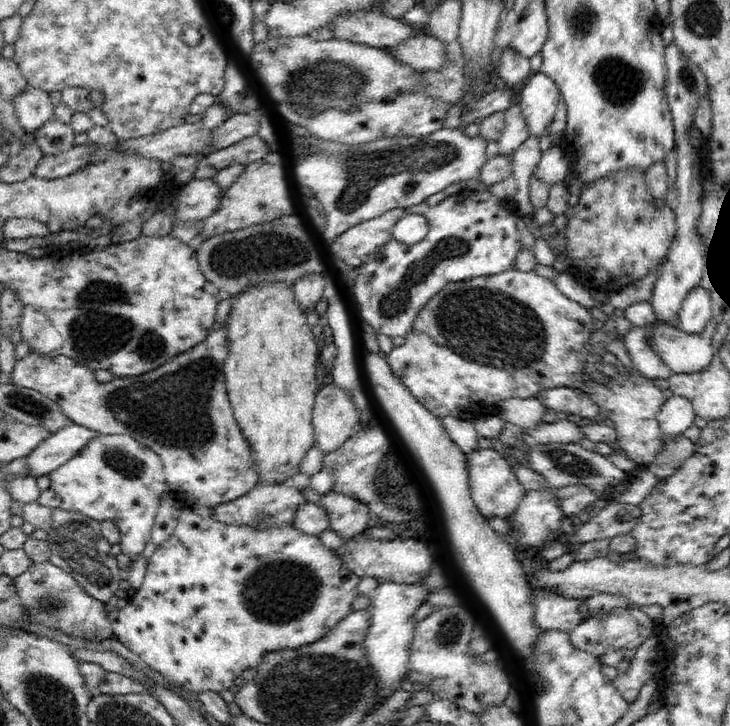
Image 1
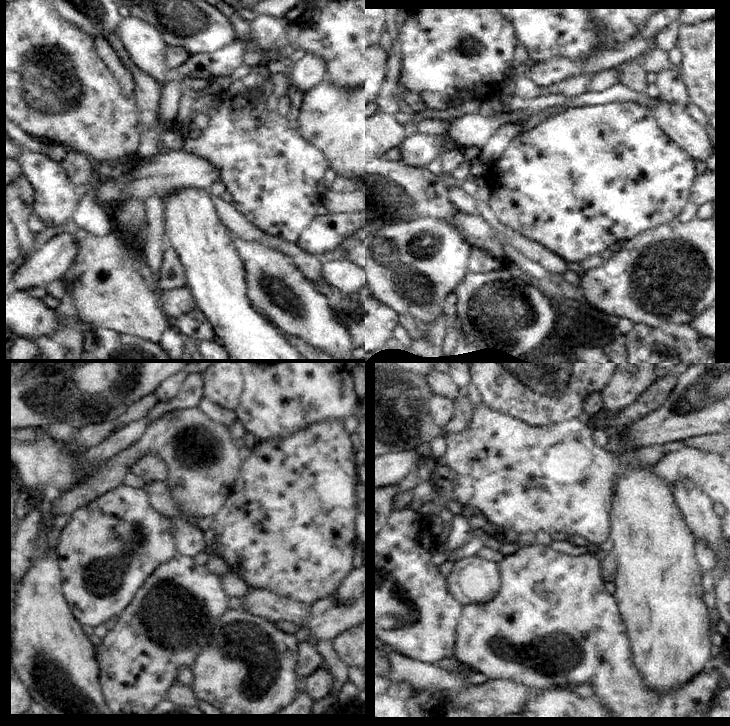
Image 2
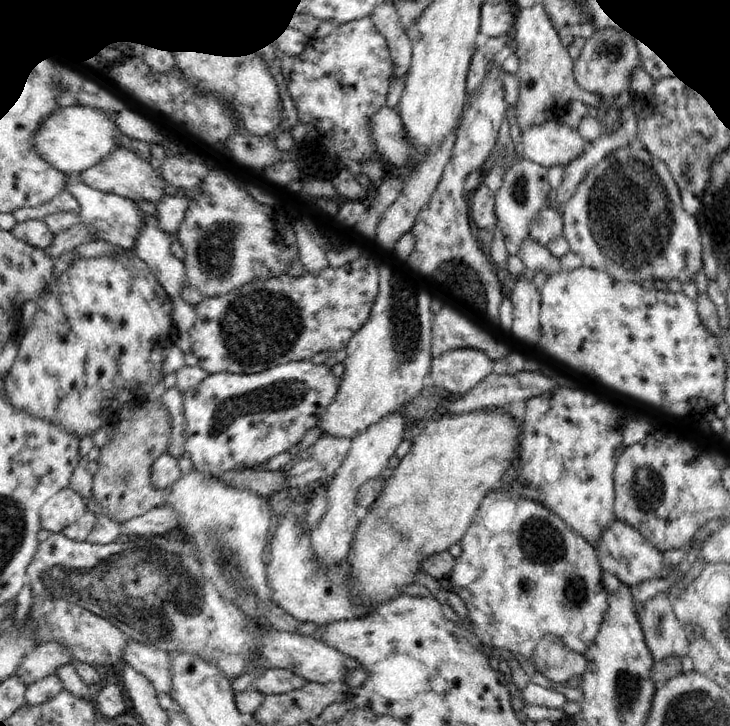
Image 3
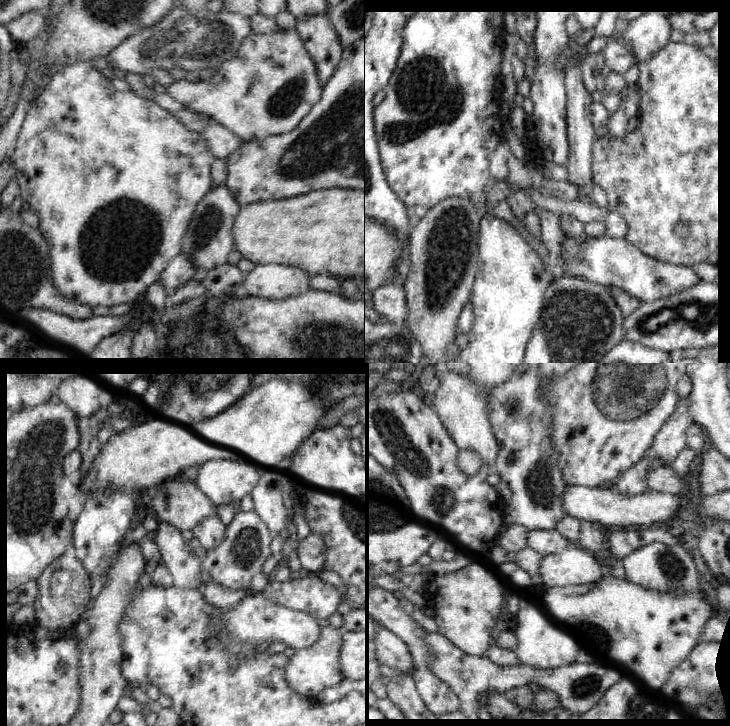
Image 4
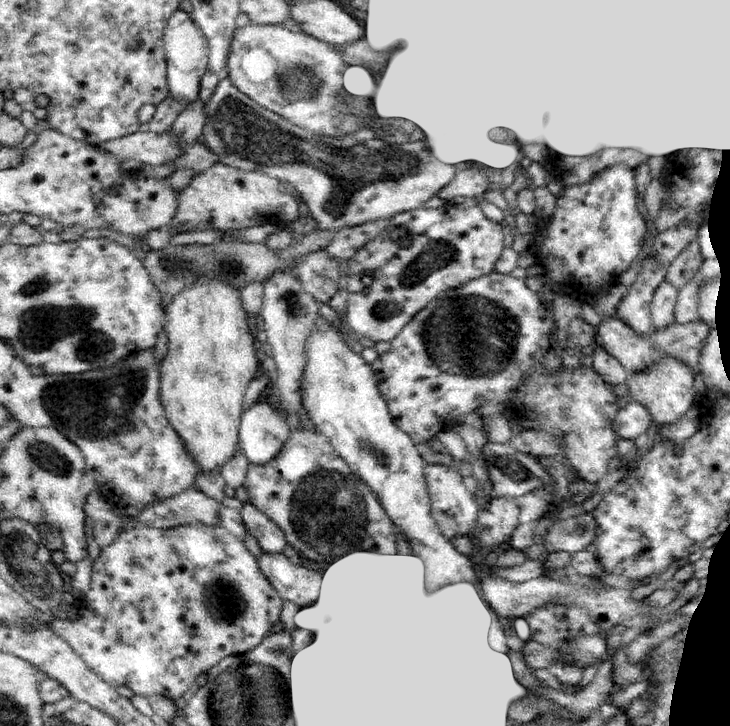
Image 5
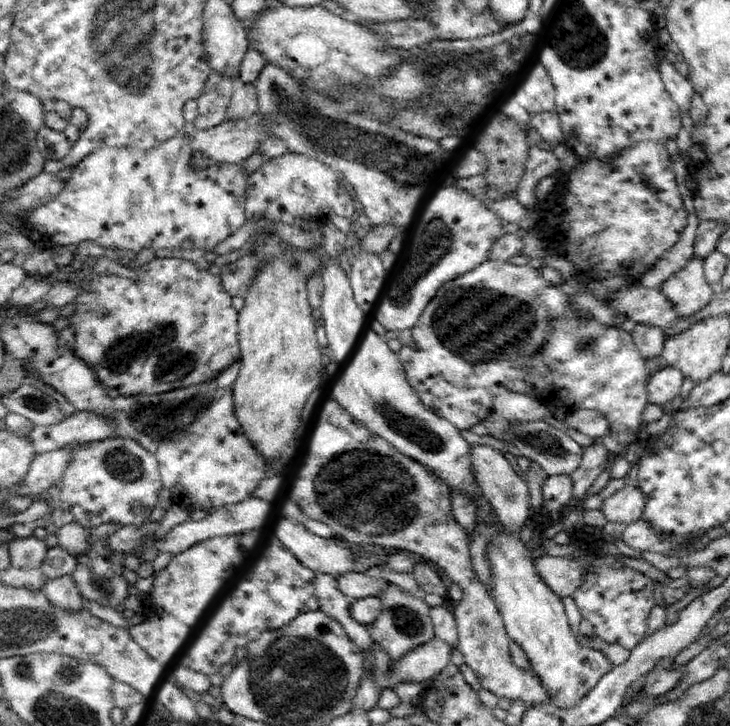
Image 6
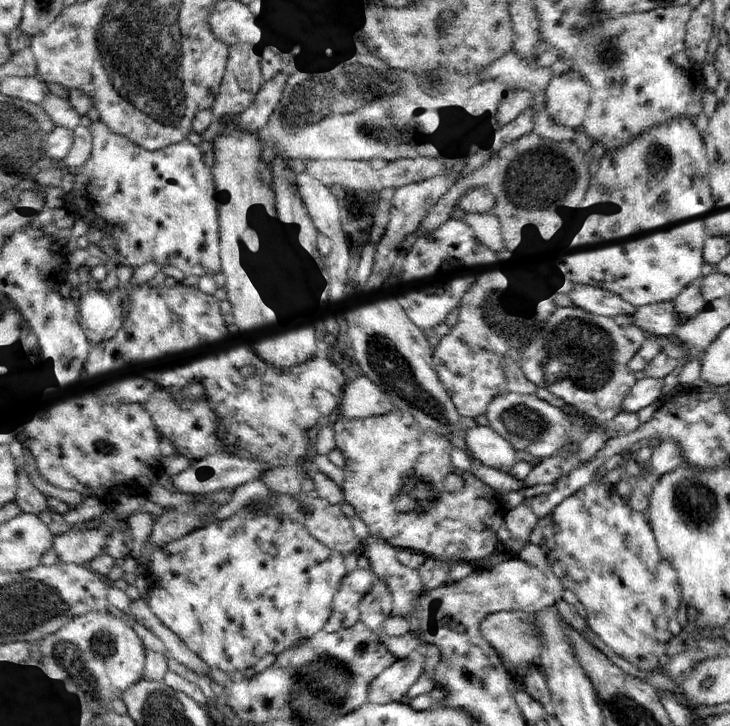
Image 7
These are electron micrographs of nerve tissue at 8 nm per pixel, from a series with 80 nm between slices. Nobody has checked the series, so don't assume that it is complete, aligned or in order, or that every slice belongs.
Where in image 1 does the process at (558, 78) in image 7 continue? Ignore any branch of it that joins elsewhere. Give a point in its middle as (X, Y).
(542, 99)

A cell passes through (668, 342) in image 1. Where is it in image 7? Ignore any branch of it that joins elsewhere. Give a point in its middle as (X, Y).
(601, 302)

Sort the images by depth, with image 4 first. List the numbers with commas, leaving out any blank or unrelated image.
4, 1, 5, 6, 3, 2, 7

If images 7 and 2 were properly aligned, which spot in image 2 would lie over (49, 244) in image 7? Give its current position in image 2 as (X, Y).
(427, 518)

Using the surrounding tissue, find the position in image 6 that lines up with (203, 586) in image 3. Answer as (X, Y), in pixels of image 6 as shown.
(388, 124)

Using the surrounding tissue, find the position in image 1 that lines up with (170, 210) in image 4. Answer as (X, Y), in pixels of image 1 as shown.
(247, 548)

